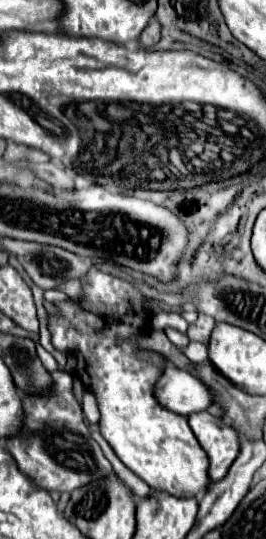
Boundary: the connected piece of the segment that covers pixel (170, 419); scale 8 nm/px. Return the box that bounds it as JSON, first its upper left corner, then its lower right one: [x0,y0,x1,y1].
[49,268,209,498]

